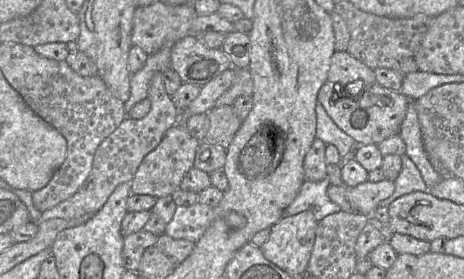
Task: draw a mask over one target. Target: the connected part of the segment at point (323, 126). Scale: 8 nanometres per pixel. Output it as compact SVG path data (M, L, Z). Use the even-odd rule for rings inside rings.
M317 102L316 107L316 137L324 143L333 144L341 158L345 157L352 149L356 149L357 142L341 130L327 114L324 107Z

